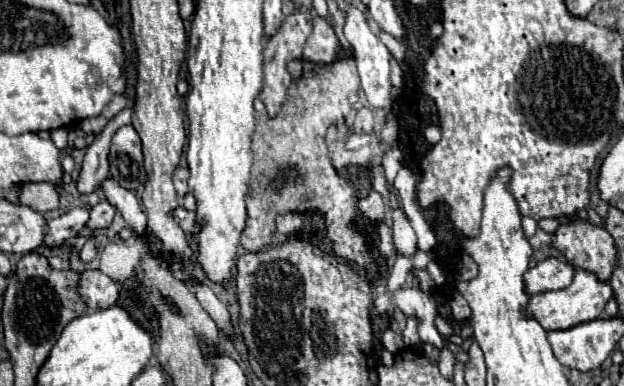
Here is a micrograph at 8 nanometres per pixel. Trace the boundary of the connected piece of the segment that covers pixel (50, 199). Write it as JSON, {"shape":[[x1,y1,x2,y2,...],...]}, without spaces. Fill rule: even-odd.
{"shape":[[25,185,21,189,21,203,31,207,33,211,55,211,59,209,59,195,53,185]]}

